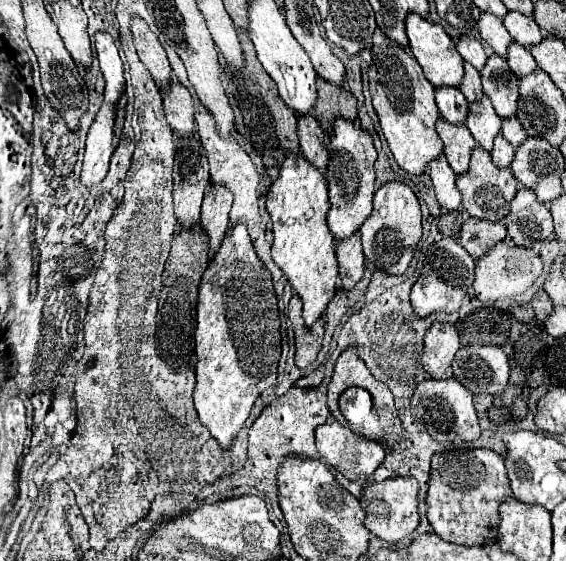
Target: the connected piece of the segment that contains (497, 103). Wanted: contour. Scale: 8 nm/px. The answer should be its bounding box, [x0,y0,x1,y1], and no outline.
[482,55,520,119]

